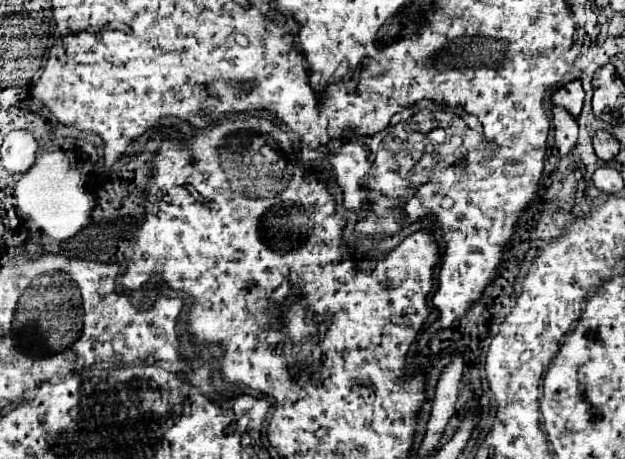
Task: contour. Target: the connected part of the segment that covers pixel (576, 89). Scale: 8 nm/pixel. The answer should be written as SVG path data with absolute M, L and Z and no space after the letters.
M574 79L566 85L562 85L554 95L552 95L552 103L566 107L570 111L572 117L578 117L582 111L582 103L584 103L584 89L580 79Z

